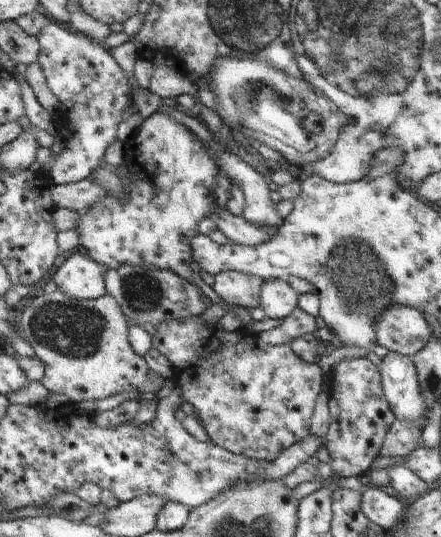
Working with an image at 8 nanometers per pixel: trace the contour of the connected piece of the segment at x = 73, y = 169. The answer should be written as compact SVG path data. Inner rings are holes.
M50 19L50 23L42 29L38 43L38 65L50 91L60 101L62 113L66 113L66 129L62 129L62 137L70 133L64 141L66 147L62 155L56 157L56 163L48 175L54 179L56 187L80 183L100 169L100 159L104 157L108 145L118 137L118 125L126 121L124 111L132 103L132 87L126 71L122 71L110 51L86 35L68 31L54 19Z

